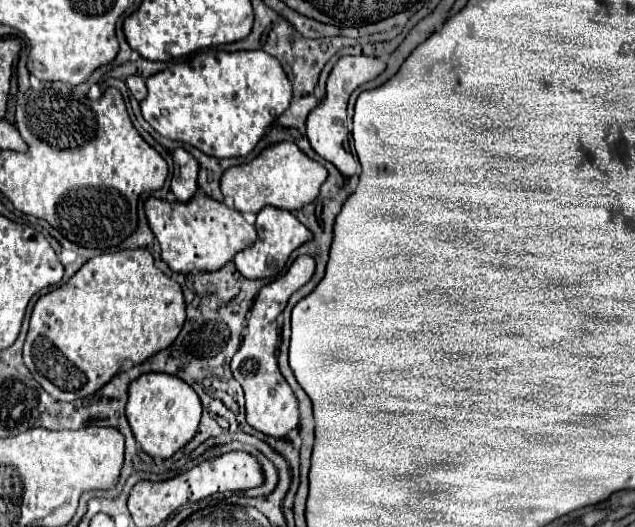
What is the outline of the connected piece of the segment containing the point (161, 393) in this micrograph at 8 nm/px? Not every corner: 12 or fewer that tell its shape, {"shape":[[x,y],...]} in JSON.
{"shape":[[178,377],[130,383],[126,417],[150,457],[168,459],[194,439],[196,391]]}

